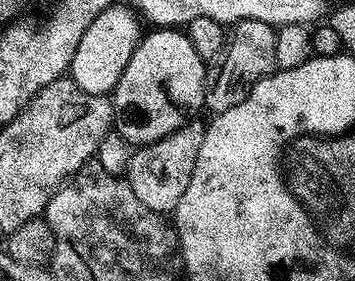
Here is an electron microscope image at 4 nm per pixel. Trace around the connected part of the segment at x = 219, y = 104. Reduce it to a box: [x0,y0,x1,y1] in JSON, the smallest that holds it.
[204,20,276,114]

